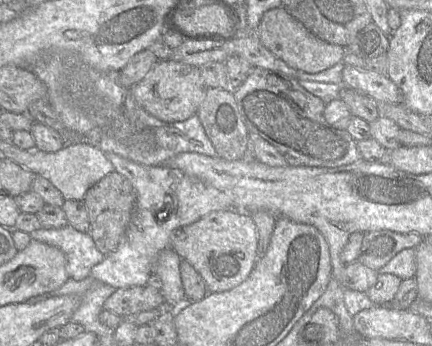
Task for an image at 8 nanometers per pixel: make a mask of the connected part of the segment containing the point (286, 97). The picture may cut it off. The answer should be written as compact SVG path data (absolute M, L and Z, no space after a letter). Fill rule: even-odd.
M253 67L245 81L232 91L249 133L257 134L276 147L288 165L338 167L362 159L357 142L346 129L337 129L327 123L323 115L326 104L301 86L296 78L279 71Z

